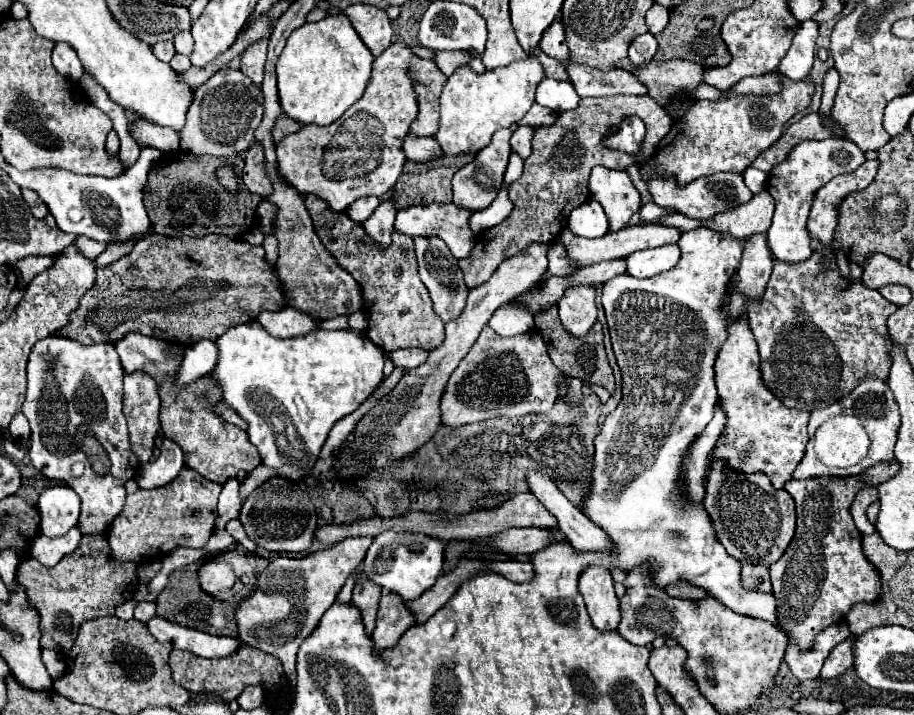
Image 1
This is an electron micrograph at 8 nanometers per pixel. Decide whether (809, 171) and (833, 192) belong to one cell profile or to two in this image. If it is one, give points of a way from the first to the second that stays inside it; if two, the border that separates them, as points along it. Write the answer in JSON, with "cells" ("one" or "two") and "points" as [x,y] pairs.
{"cells":"two","points":[[811,237],[807,229],[807,220],[819,188],[828,184],[835,176],[855,172],[866,160]]}

